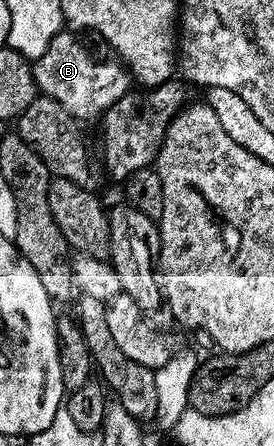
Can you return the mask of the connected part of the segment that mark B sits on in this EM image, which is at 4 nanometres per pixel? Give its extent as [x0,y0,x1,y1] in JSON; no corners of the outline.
[32,29,133,120]

